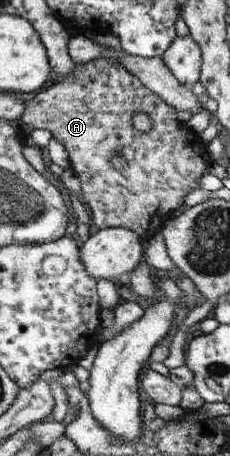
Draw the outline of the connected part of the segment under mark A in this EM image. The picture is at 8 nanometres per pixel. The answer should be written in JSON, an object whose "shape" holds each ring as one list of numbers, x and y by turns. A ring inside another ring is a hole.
{"shape":[[96,58,75,65,71,76,62,78,60,82,37,93,31,100,25,101,24,110,18,119,30,128,48,130,51,138,64,146,68,154,67,167,80,181,83,200,90,207,91,224,98,230,112,226,127,228,145,240,158,233,162,218,180,206,188,192,197,188,197,178,213,161,208,157,206,144,198,137,198,133,175,120,175,112,175,108,148,90,120,63],[134,111,149,114,152,120,149,131,142,133,132,127,130,119],[112,156,122,158,126,165,122,169,112,167,110,165]]}

